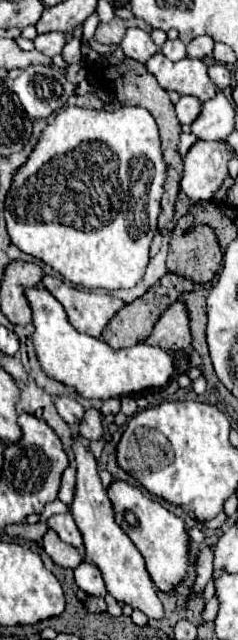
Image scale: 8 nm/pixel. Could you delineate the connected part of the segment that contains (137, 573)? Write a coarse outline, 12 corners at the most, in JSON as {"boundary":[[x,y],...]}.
{"boundary":[[73,453],[71,515],[107,591],[149,619],[163,603],[133,541],[117,525],[97,461]]}

